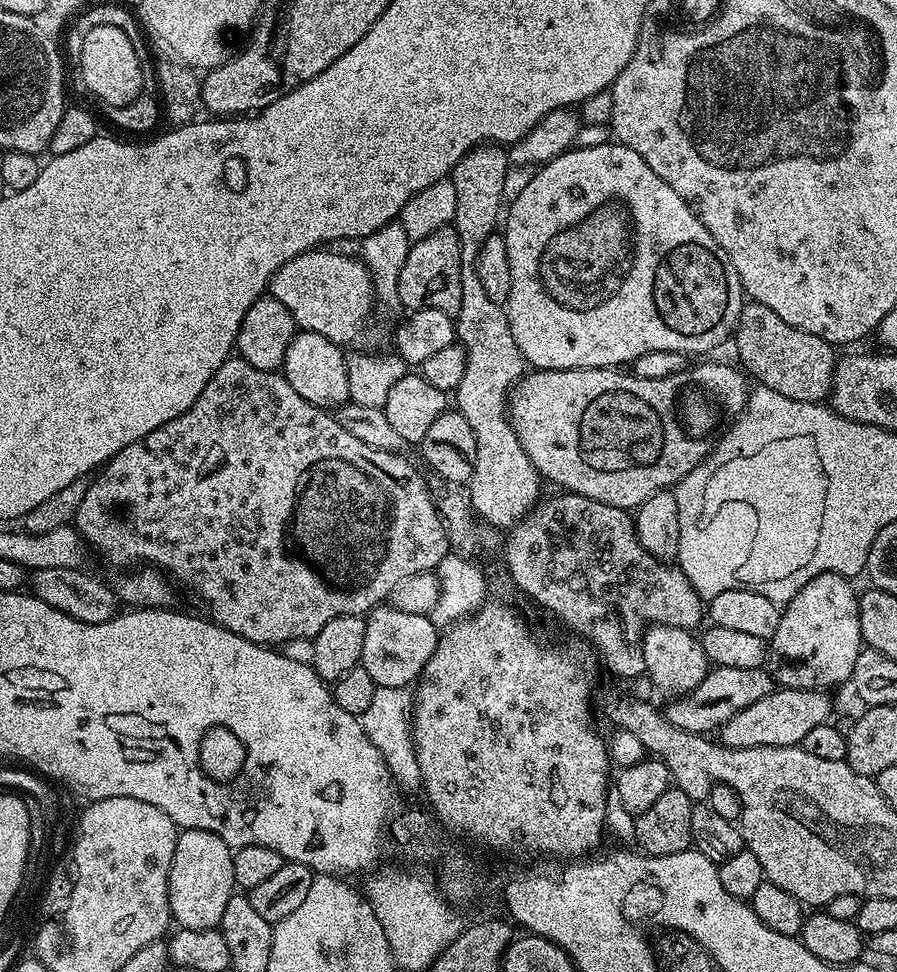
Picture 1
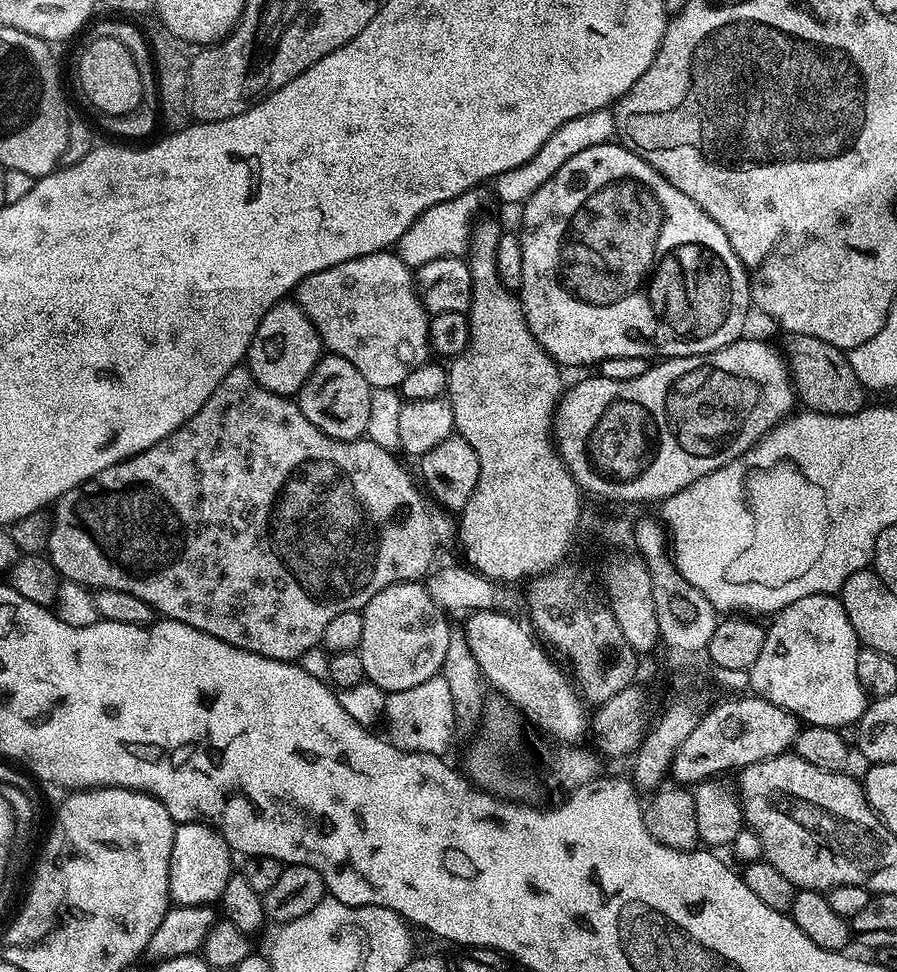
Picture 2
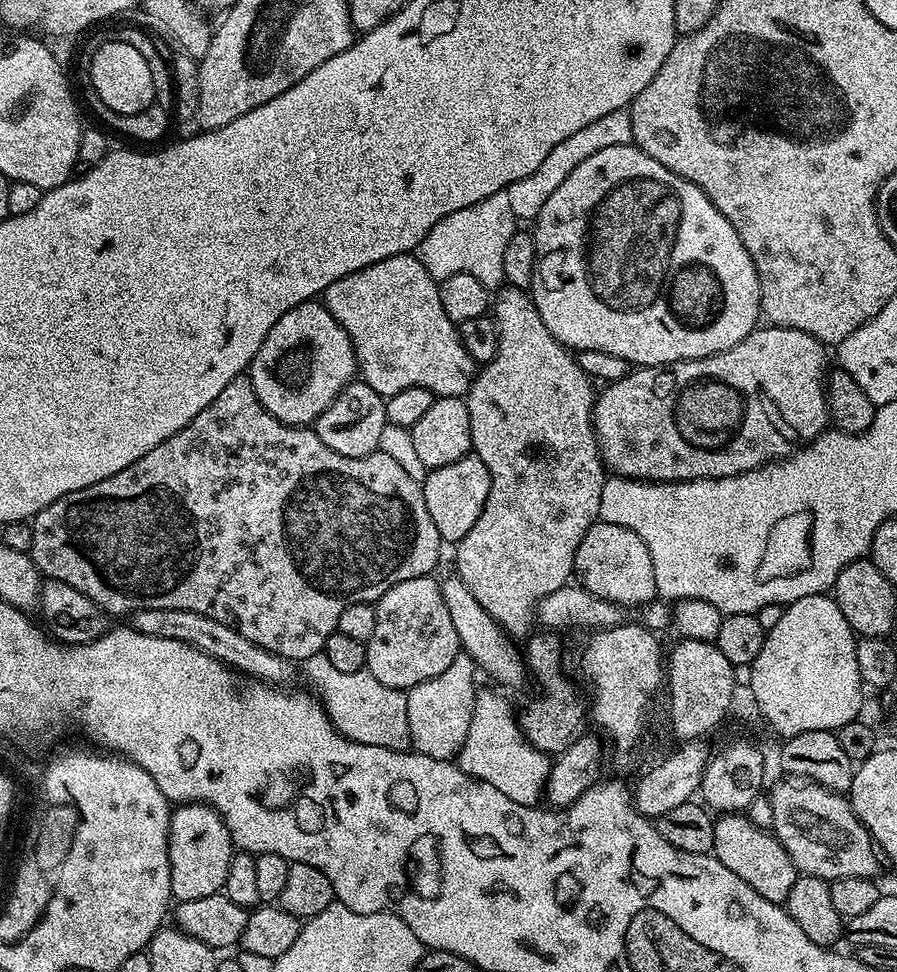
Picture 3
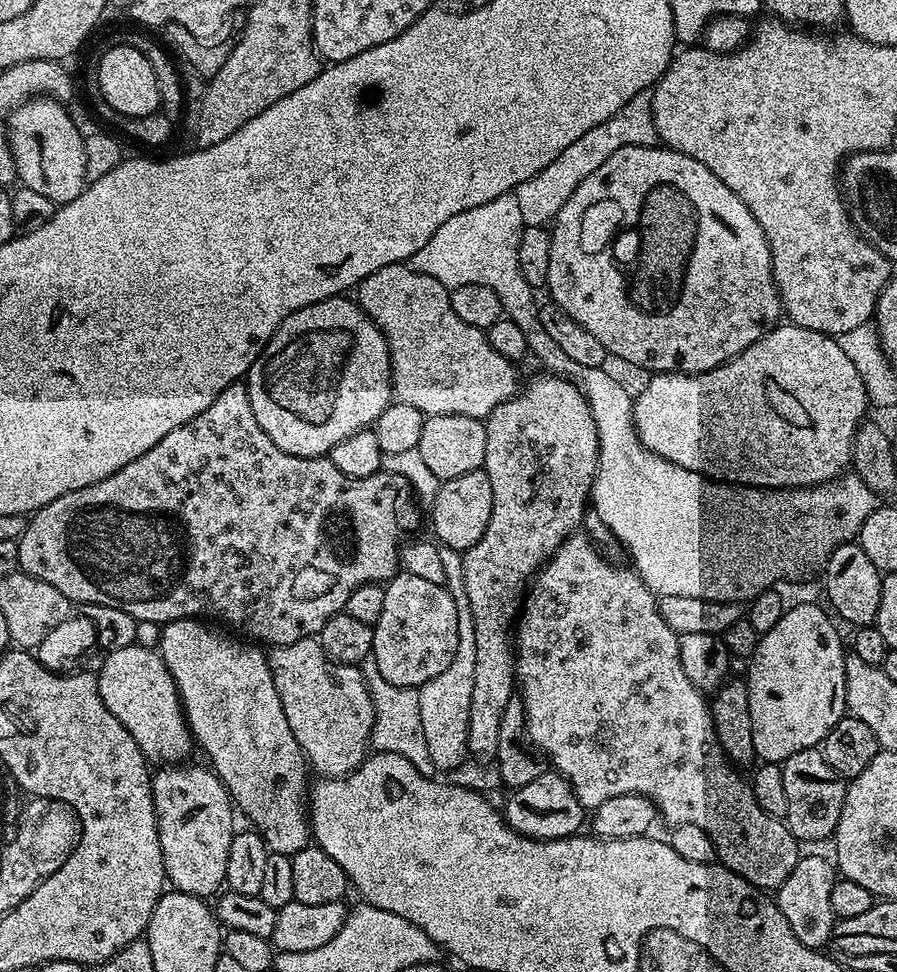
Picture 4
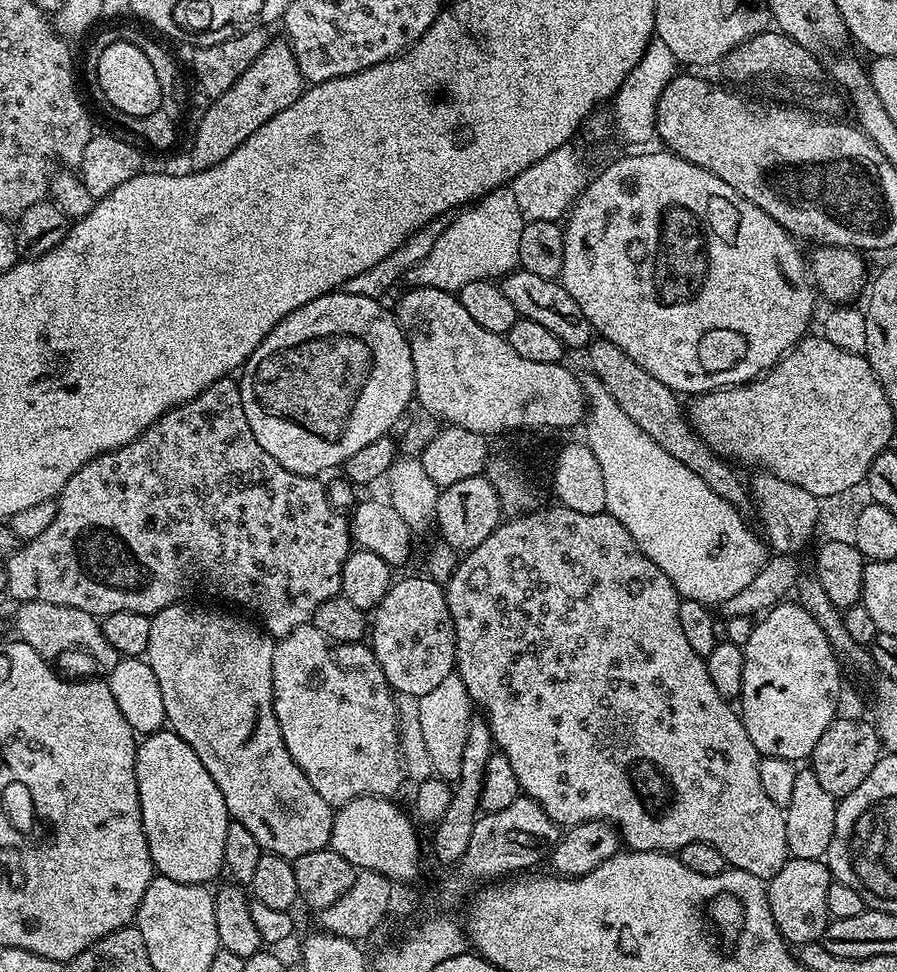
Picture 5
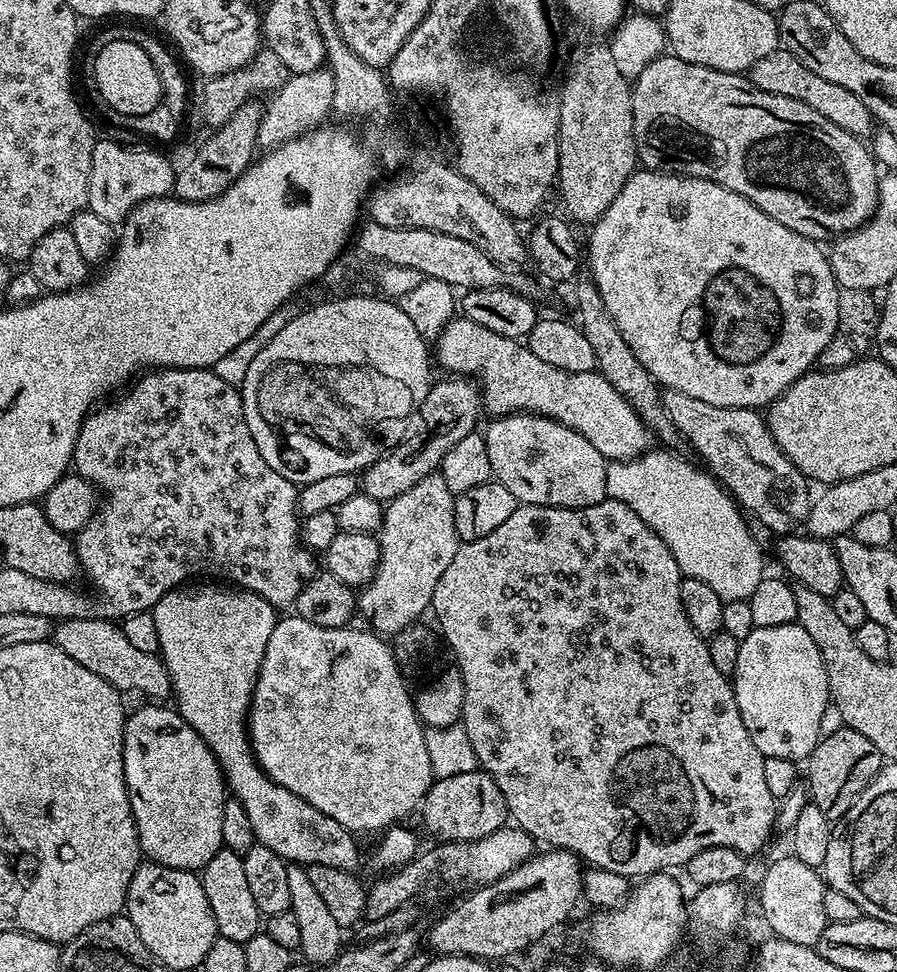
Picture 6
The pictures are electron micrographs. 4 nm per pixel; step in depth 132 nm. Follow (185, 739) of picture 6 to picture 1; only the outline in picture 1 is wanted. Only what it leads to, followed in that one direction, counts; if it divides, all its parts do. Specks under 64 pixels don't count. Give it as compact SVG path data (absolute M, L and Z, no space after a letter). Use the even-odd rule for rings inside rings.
M185 828L177 835L168 875L168 911L179 927L186 930L220 927L226 902L237 891L232 853L233 849L213 832Z

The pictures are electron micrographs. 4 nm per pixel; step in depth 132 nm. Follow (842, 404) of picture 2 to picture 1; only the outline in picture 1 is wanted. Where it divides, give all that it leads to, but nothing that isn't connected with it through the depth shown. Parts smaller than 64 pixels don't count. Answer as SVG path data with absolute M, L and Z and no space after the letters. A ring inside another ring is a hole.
M745 303L736 323L735 340L739 363L749 377L755 380L756 376L757 385L802 402L820 402L831 393L837 349L806 330L798 330L798 326L790 326L790 322L782 322L770 306Z

